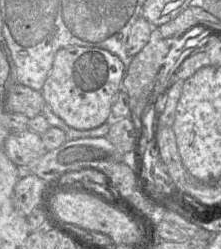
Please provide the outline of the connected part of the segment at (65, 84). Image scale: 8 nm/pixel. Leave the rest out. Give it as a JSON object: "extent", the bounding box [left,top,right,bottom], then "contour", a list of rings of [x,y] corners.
{"extent":[40,46,125,129],"contour":[[[67,46],[56,53],[52,69],[40,91],[46,107],[62,119],[67,127],[94,129],[110,119],[112,104],[122,89],[125,73],[124,63],[108,50]]]}

